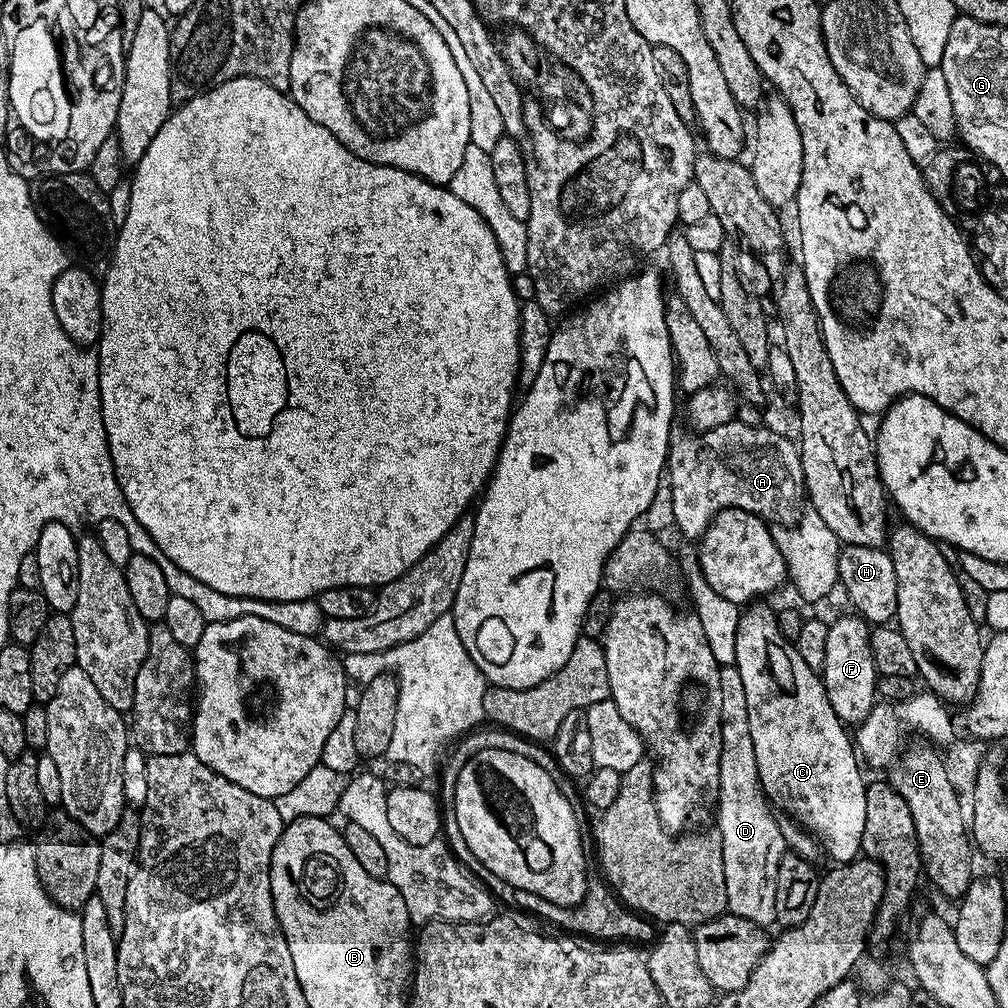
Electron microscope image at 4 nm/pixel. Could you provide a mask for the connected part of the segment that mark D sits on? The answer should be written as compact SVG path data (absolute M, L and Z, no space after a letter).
M734 666L721 667L718 683L722 693L722 762L718 772L718 794L714 801L716 824L720 827L718 839L724 863L724 881L728 895L728 912L761 926L771 925L776 919L774 894L778 886L778 862L786 847L779 830L777 815L758 778L758 762L754 759L754 741L750 738L750 710L746 710L746 690L742 687L742 674Z

